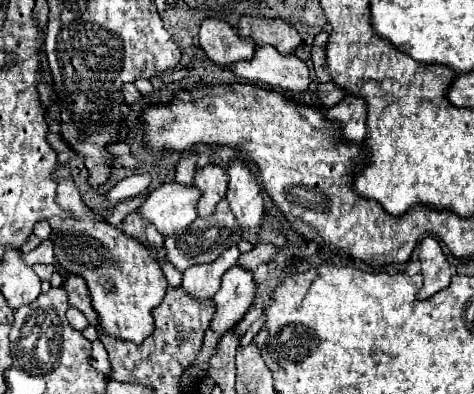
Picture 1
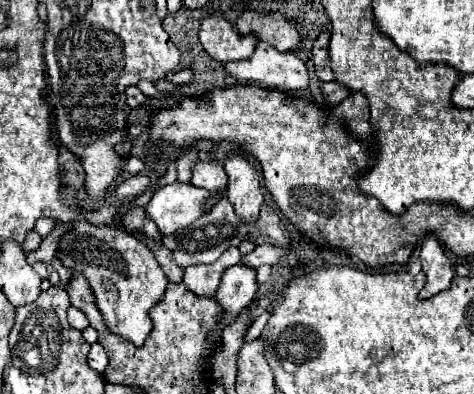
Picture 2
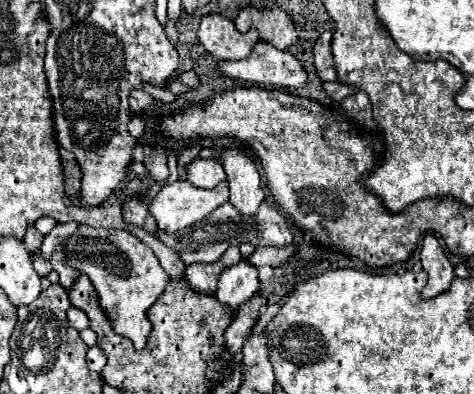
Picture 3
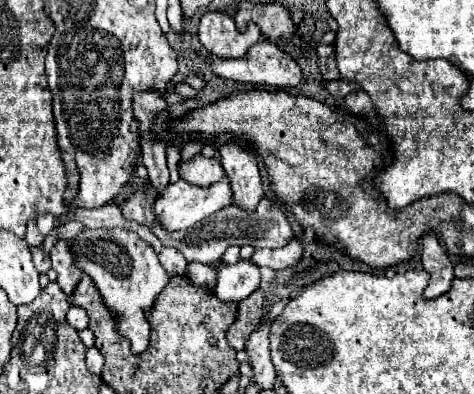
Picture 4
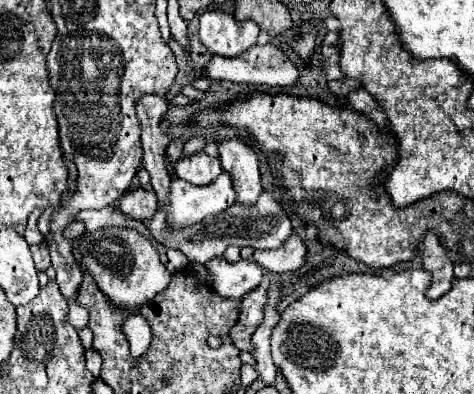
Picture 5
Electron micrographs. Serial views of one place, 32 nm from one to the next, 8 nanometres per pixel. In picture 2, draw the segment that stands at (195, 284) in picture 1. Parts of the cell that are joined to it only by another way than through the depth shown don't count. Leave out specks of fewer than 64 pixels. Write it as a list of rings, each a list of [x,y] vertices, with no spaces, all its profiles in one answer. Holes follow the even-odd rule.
[[[229,247],[214,264],[188,266],[184,270],[184,286],[196,296],[214,296],[220,284],[220,276],[225,270],[240,262],[241,253],[238,247]]]

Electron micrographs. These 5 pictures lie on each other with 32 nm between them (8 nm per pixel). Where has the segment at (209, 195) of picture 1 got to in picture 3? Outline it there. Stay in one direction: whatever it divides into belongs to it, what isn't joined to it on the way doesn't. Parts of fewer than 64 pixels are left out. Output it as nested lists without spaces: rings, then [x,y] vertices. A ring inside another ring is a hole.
[[[196,158],[188,166],[188,182],[194,186],[202,186],[202,188],[216,188],[218,184],[226,182],[226,172],[222,164],[214,158],[210,160]]]

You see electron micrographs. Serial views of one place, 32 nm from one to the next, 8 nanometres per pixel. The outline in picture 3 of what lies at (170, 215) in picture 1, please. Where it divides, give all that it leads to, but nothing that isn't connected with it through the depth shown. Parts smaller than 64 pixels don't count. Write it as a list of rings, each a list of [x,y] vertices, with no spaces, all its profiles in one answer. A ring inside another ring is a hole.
[[[174,182],[174,184],[166,184],[150,202],[150,214],[154,216],[158,230],[172,234],[176,230],[182,230],[186,226],[192,226],[194,222],[202,220],[204,216],[208,216],[216,206],[220,206],[222,202],[228,202],[228,184],[220,184],[214,190],[206,190],[206,188],[196,188],[188,182]]]

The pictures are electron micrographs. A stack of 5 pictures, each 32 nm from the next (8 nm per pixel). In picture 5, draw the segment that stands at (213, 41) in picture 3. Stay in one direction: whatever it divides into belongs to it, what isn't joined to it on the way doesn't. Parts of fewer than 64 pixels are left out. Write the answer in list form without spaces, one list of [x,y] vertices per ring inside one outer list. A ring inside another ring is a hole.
[[[206,10],[200,16],[200,42],[216,56],[234,58],[242,56],[250,46],[256,44],[260,28],[248,20],[242,26],[234,16],[222,10]]]

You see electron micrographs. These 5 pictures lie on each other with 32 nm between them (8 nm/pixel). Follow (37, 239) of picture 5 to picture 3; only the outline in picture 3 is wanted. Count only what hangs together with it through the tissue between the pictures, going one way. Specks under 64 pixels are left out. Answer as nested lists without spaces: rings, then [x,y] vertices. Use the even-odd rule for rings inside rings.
[[[32,226],[32,228],[28,228],[28,232],[26,232],[26,236],[24,236],[24,246],[28,248],[28,252],[36,252],[36,250],[40,248],[42,240],[44,240],[44,236]]]

